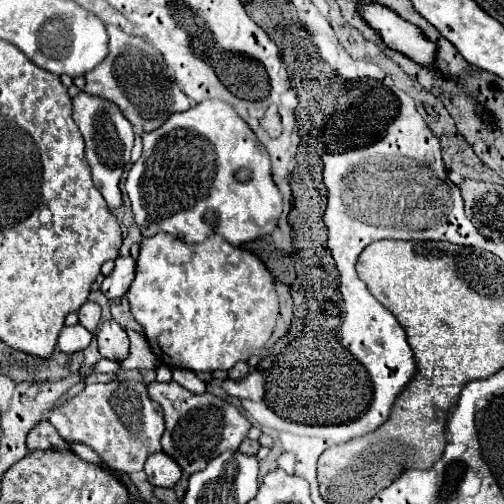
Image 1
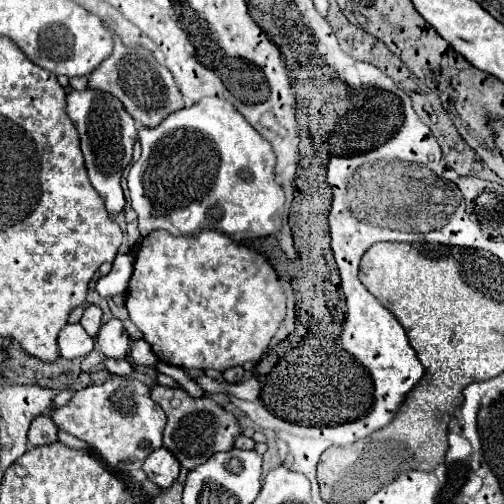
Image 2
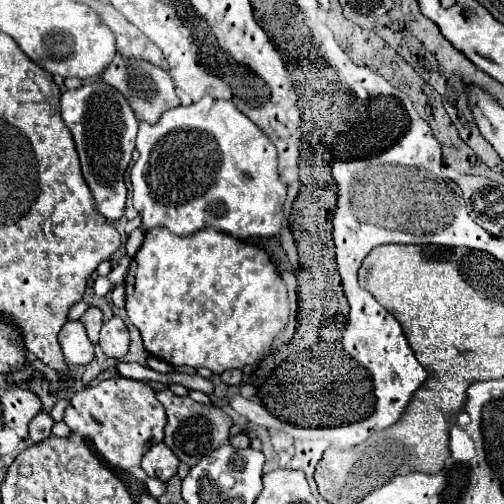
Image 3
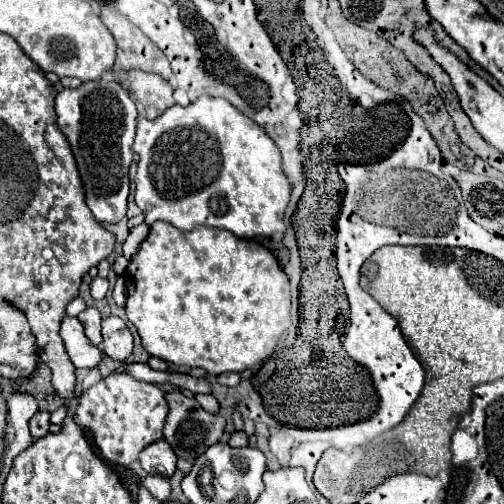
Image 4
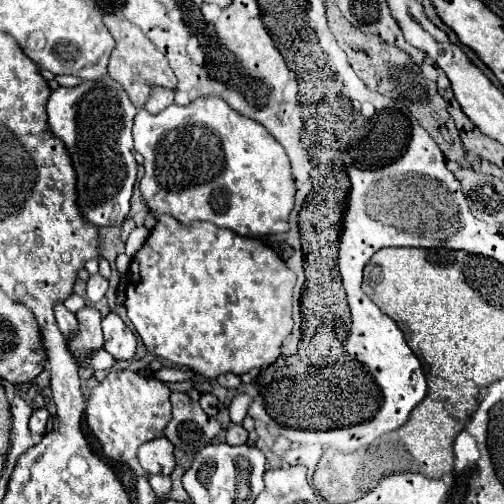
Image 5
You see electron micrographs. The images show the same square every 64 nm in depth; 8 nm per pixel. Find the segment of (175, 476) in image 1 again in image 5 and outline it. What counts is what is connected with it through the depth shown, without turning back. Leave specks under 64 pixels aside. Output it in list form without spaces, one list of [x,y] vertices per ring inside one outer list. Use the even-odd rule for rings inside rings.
[[[156,438],[140,446],[138,460],[148,474],[172,474],[176,462],[172,444],[166,438]]]

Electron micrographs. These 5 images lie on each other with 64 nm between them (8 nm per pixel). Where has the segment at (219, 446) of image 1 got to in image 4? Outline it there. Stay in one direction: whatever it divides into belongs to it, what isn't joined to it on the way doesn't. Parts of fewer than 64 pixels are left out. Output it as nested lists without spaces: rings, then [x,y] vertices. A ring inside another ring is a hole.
[[[176,390],[176,392],[166,394],[166,400],[170,404],[170,414],[168,414],[168,420],[164,426],[164,438],[168,440],[168,444],[172,446],[176,456],[186,458],[186,460],[194,460],[208,446],[216,444],[220,440],[220,436],[224,434],[226,420],[220,414],[206,412],[194,398],[186,398],[182,392]]]

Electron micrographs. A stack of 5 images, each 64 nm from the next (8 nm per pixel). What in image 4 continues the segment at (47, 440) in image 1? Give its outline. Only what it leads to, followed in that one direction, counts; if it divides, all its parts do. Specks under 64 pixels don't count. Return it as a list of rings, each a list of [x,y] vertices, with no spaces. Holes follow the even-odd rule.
[[[36,412],[30,420],[30,432],[32,438],[42,438],[48,434],[50,428],[50,414],[48,412]]]

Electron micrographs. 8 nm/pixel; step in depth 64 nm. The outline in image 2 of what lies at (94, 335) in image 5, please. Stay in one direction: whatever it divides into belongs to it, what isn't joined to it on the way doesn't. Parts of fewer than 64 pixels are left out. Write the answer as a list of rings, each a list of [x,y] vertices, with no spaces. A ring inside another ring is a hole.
[[[86,306],[80,324],[84,326],[84,330],[86,330],[92,338],[98,336],[98,330],[100,330],[100,318],[102,318],[102,310],[100,310],[98,306]]]

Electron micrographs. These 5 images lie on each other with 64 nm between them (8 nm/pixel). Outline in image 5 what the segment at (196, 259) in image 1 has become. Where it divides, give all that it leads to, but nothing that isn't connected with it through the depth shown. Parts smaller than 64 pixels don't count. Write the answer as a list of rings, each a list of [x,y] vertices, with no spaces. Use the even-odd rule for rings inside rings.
[[[162,214],[158,218],[156,228],[150,232],[146,244],[140,248],[140,252],[132,258],[132,264],[128,268],[128,284],[126,284],[126,310],[128,310],[128,318],[132,320],[136,332],[140,334],[144,346],[158,358],[164,358],[176,366],[186,366],[192,372],[204,376],[204,378],[218,378],[220,374],[232,372],[232,374],[246,374],[250,370],[264,370],[270,364],[274,364],[280,356],[280,346],[284,342],[284,338],[292,332],[292,288],[296,284],[296,274],[286,266],[286,262],[264,242],[256,240],[256,238],[244,238],[228,228],[220,228],[216,224],[208,224],[208,222],[192,222],[188,226],[184,226],[180,220],[176,220],[174,216]]]

